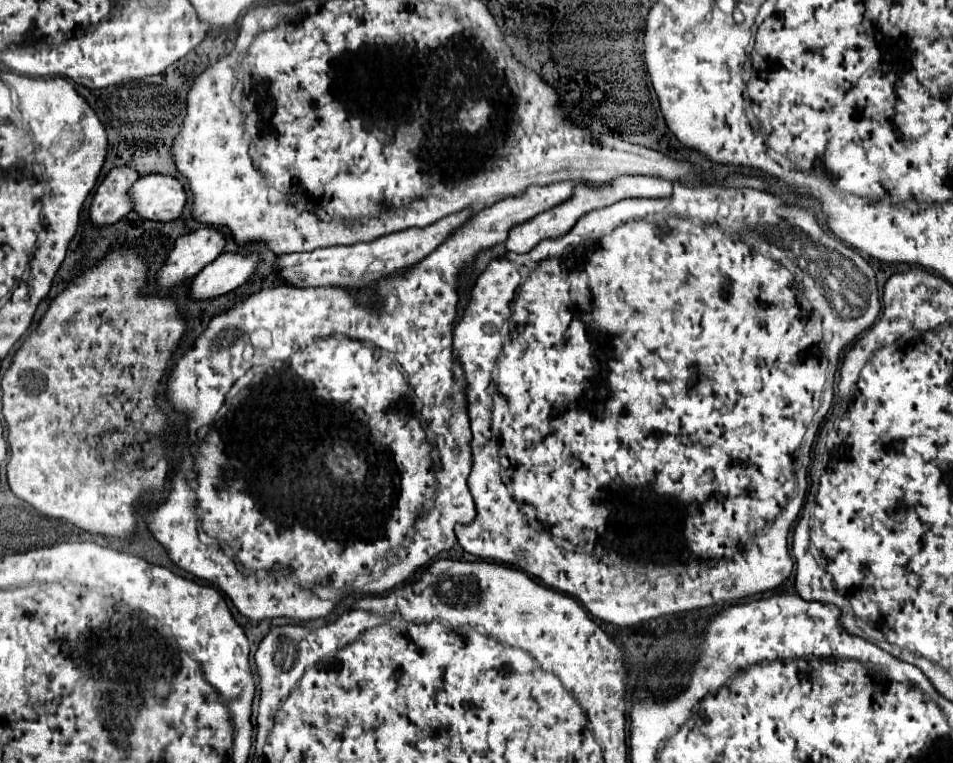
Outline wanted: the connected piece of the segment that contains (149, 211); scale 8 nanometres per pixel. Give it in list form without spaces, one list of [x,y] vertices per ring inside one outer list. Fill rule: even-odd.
[[[144,175],[130,189],[134,211],[144,219],[168,223],[182,215],[186,193],[176,177]]]

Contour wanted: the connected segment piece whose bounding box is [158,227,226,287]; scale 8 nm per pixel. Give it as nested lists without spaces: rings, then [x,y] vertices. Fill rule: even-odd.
[[[202,227],[194,233],[180,237],[166,261],[158,271],[160,287],[174,287],[184,279],[198,275],[210,265],[226,247],[226,237],[214,227]]]

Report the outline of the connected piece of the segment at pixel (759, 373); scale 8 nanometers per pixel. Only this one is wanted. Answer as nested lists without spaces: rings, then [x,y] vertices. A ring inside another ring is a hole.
[[[674,183],[674,193],[670,199],[624,199],[606,209],[586,213],[578,223],[578,233],[604,237],[590,237],[578,243],[570,243],[570,247],[566,247],[560,257],[544,257],[540,247],[550,249],[550,241],[542,241],[526,255],[506,253],[504,257],[494,259],[478,277],[466,313],[454,329],[454,359],[464,371],[464,393],[468,401],[468,419],[472,429],[472,473],[468,477],[468,487],[476,503],[474,521],[470,521],[468,525],[458,525],[454,529],[458,543],[466,553],[478,559],[518,565],[518,569],[522,569],[524,573],[542,579],[544,585],[580,601],[594,617],[620,627],[630,627],[660,615],[722,605],[726,601],[738,601],[778,587],[790,575],[794,566],[788,549],[788,529],[801,511],[802,499],[805,501],[806,498],[811,446],[822,421],[832,407],[835,373],[839,367],[841,353],[848,343],[852,343],[864,329],[874,323],[880,313],[876,277],[872,267],[852,247],[848,247],[828,229],[824,229],[812,209],[786,205],[776,195],[760,193],[756,189],[726,191],[722,187],[710,185],[684,187],[680,183]],[[720,201],[732,207],[730,217],[726,219],[726,235],[718,229],[718,223],[722,223],[722,217],[718,215]],[[758,251],[770,253],[774,255],[774,259],[764,257]],[[534,263],[540,265],[520,287],[518,299],[510,311],[514,291],[520,285],[518,267],[534,267]],[[496,365],[498,377],[494,381],[498,393],[506,401],[504,415],[494,415],[493,400],[486,391],[492,380],[490,372]],[[490,451],[498,463],[490,459]],[[658,495],[676,499],[684,507],[658,507]],[[550,567],[554,567],[556,573],[550,573]]]

